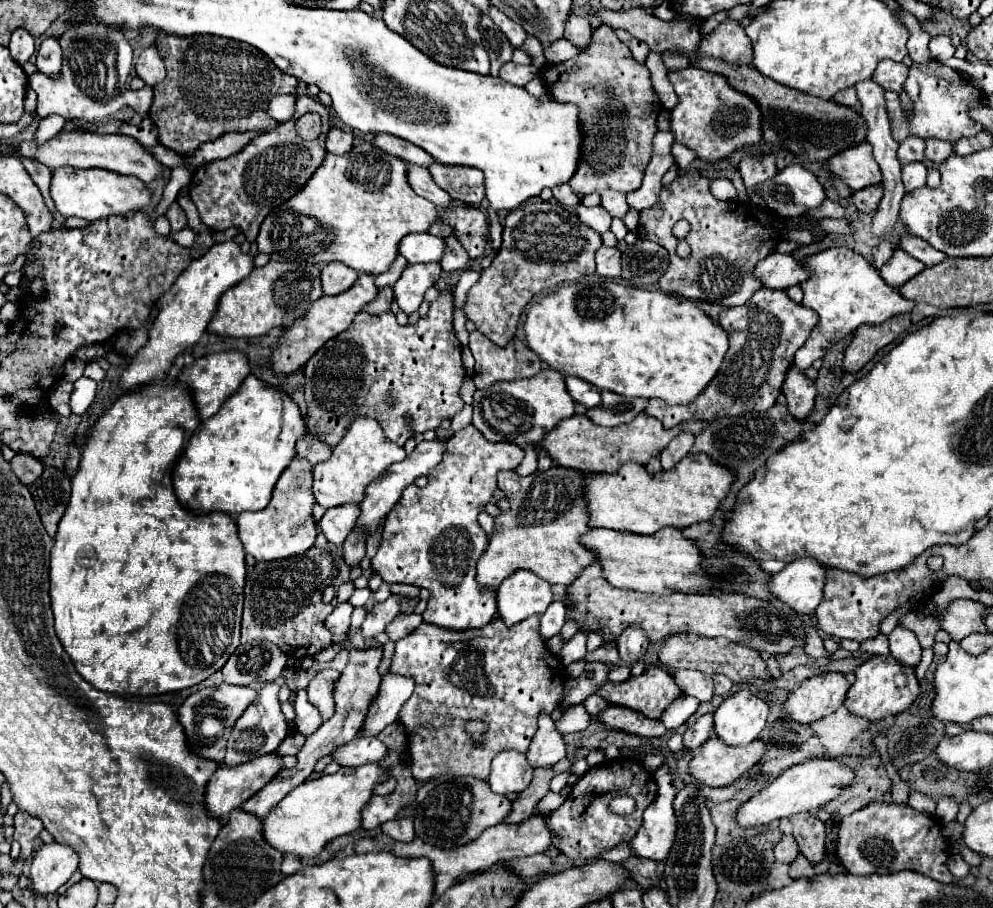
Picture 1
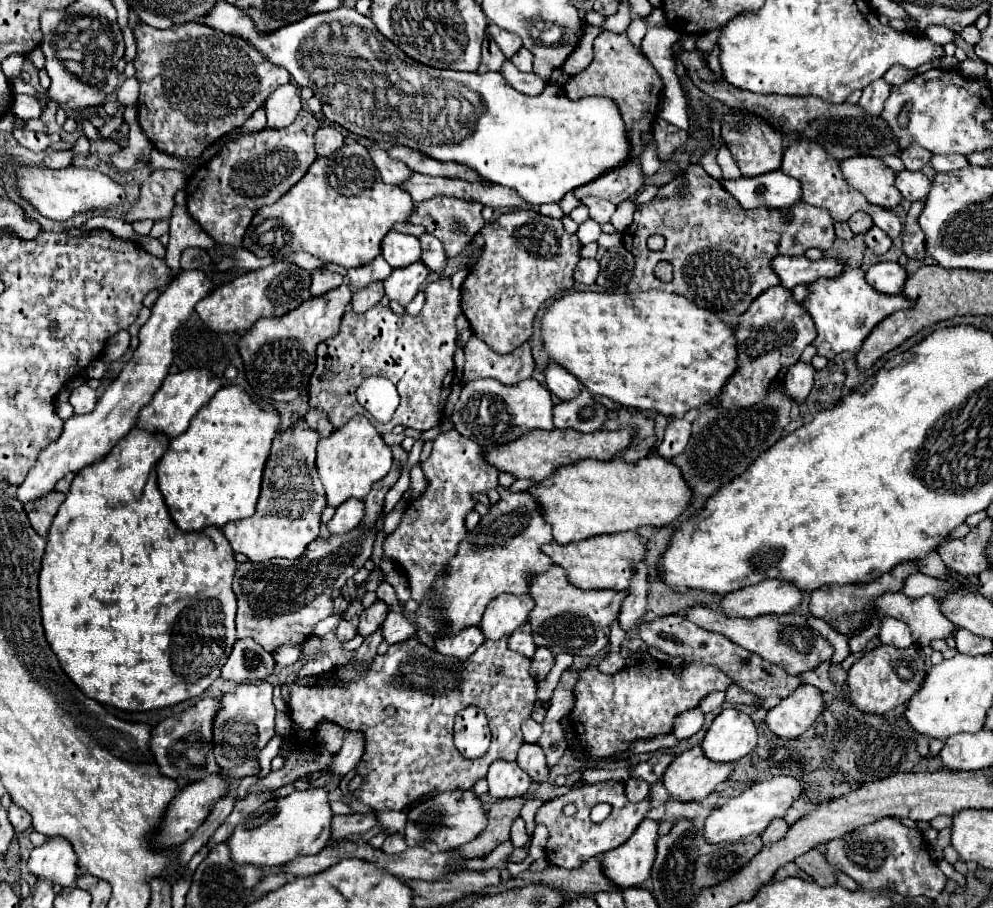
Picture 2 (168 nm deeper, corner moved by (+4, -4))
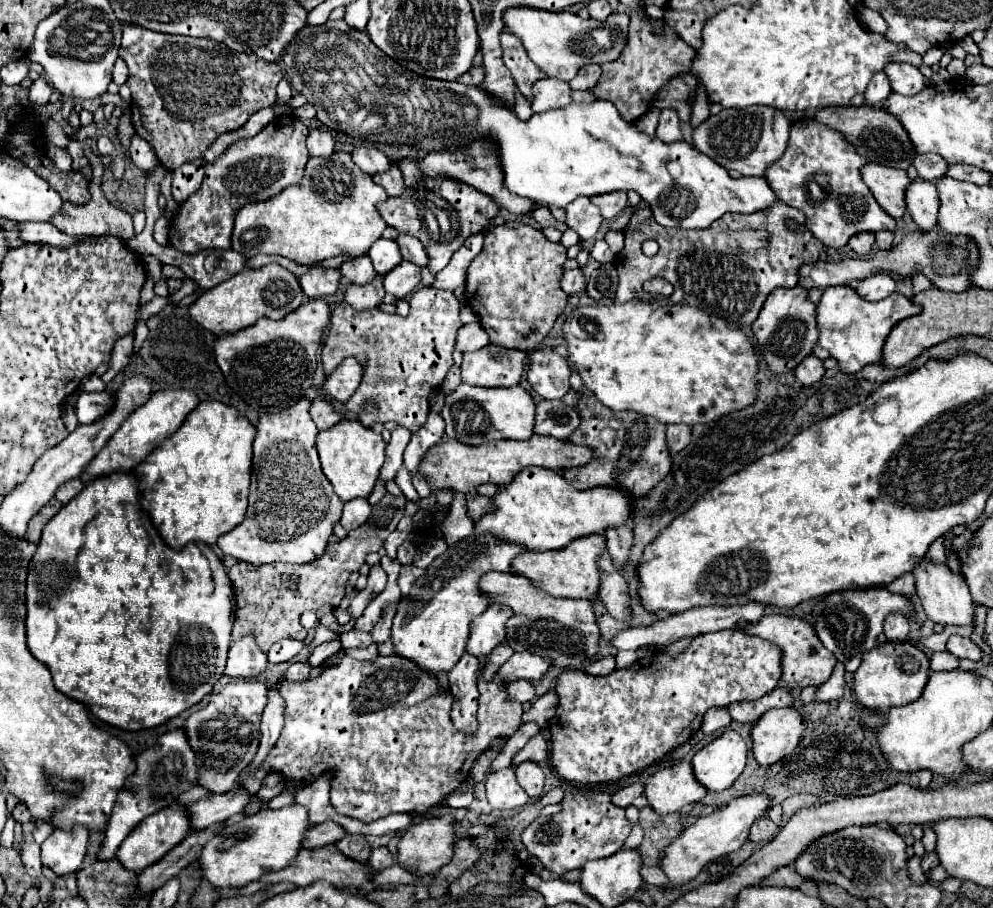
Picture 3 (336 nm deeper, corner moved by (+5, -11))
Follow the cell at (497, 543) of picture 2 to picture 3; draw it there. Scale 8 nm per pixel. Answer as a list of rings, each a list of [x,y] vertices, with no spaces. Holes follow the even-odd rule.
[[[473,535],[451,545],[445,555],[435,557],[425,573],[417,577],[409,595],[401,597],[399,601],[391,635],[393,653],[413,661],[419,669],[433,673],[435,677],[453,669],[465,651],[471,619],[489,607],[489,599],[481,597],[479,591],[481,575],[487,571],[509,571],[513,557],[517,557],[521,551],[523,549],[519,549],[519,545],[495,541],[487,535]],[[427,595],[435,597],[425,601]]]

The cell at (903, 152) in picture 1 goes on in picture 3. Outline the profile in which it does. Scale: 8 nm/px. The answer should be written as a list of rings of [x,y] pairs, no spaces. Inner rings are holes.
[[[919,155],[913,165],[917,167],[919,177],[925,181],[939,179],[941,175],[945,175],[945,169],[949,167],[949,163],[941,155]]]

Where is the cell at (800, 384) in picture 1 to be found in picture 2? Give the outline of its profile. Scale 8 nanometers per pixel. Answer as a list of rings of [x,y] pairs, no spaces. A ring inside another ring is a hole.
[[[796,362],[788,372],[786,372],[786,378],[784,378],[784,390],[786,394],[796,400],[796,402],[802,402],[808,398],[810,390],[812,390],[812,384],[814,384],[814,368],[812,364],[804,364],[804,362]]]

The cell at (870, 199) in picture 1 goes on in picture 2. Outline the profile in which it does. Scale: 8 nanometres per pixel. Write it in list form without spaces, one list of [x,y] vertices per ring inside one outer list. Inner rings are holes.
[[[858,212],[858,214],[852,214],[850,216],[848,224],[850,224],[850,228],[852,228],[854,234],[864,234],[872,226],[872,218],[870,218],[870,214]]]

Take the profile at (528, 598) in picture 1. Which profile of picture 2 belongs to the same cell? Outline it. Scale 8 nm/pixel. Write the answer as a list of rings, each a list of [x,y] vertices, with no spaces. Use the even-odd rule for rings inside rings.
[[[500,594],[486,606],[480,628],[486,638],[500,640],[502,636],[512,634],[516,628],[526,624],[532,608],[534,600],[530,596]]]

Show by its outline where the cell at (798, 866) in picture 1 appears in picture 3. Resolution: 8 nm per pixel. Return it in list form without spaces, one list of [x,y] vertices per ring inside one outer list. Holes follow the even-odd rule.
[[[781,867],[775,873],[771,873],[769,877],[765,877],[759,885],[761,887],[801,887],[805,883],[805,879],[801,875],[795,873],[793,867]]]

